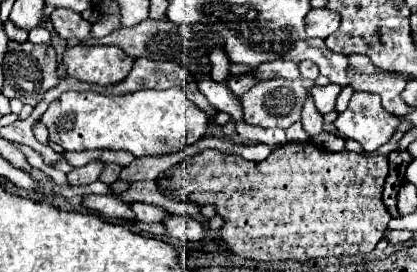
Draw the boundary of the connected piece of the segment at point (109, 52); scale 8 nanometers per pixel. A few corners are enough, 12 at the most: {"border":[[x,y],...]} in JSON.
{"border":[[74,44],[66,76],[116,84],[132,68],[118,46]]}

